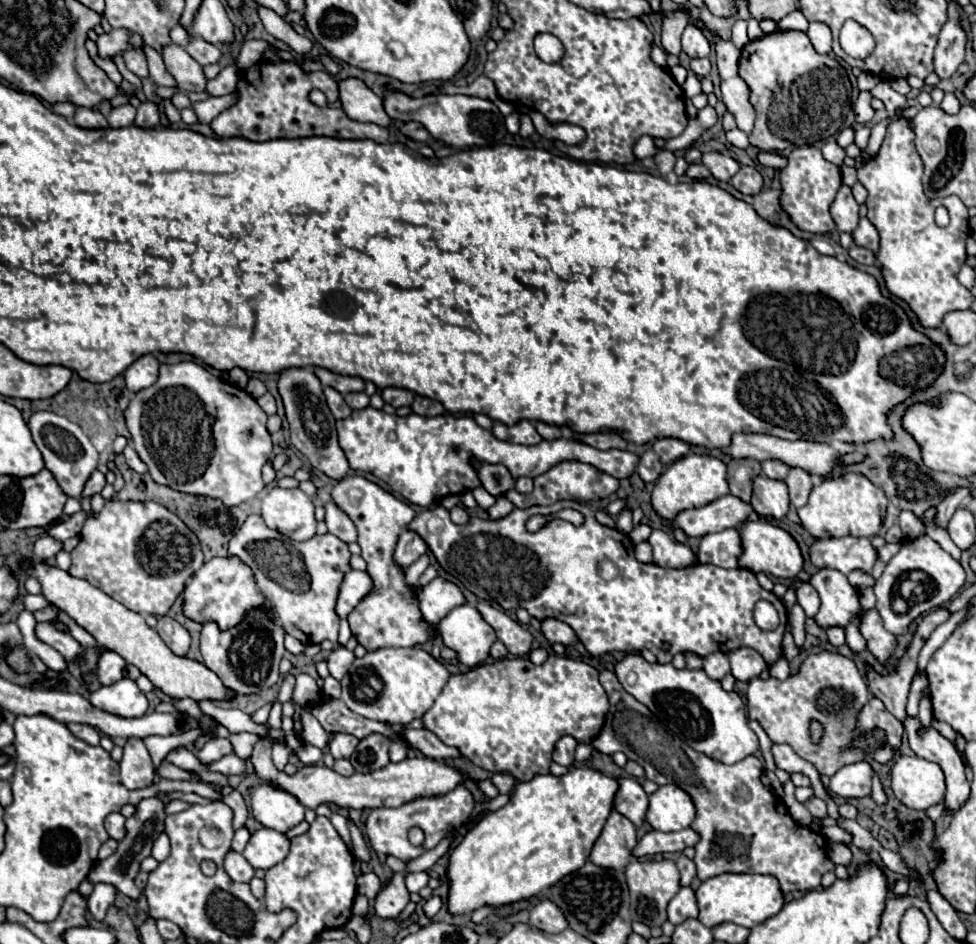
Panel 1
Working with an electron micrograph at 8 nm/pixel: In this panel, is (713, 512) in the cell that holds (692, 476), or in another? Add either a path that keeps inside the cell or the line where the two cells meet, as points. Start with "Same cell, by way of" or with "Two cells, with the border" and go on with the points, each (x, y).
Two cells, with the border (672, 522), (682, 511), (704, 507), (704, 505), (708, 505), (708, 503), (712, 503), (712, 501), (716, 501), (716, 499), (729, 494)

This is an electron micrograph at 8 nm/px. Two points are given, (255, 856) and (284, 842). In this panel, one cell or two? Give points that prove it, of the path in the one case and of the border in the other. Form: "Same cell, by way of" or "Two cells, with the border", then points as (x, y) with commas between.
Same cell, by way of (271, 844)

